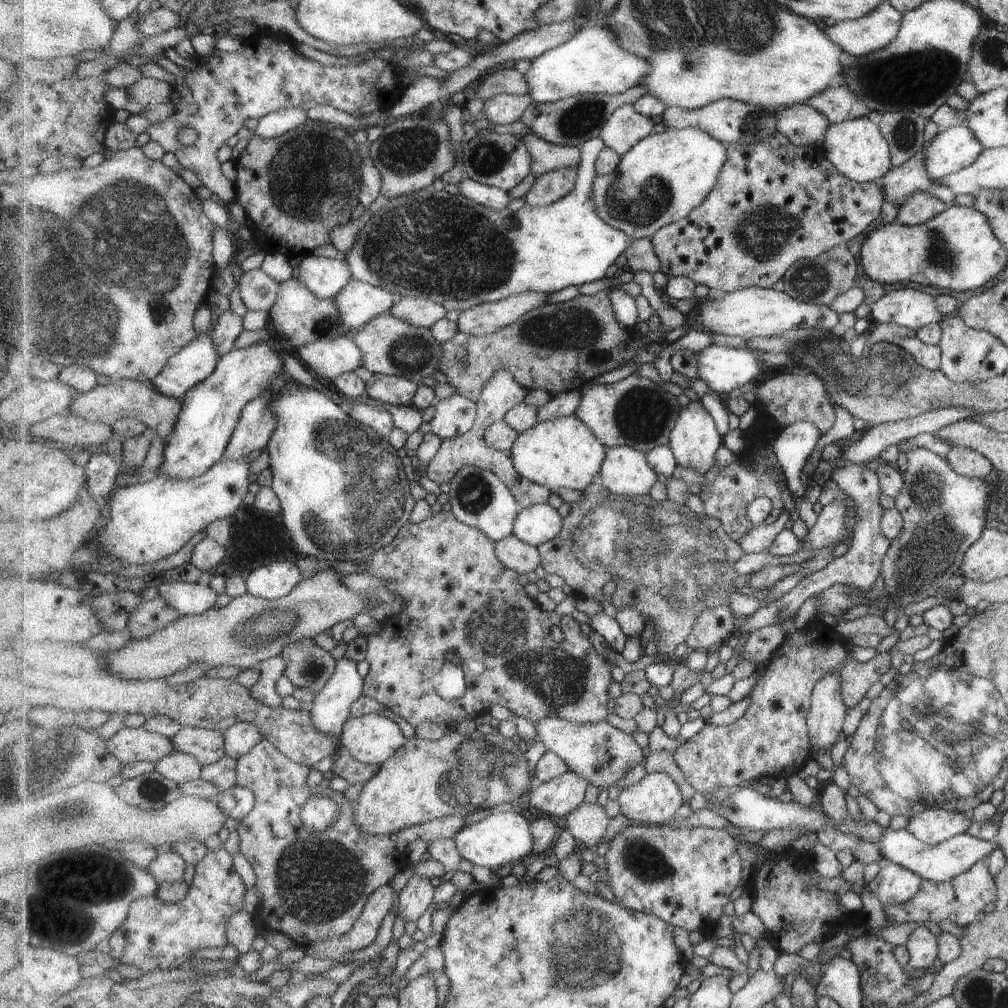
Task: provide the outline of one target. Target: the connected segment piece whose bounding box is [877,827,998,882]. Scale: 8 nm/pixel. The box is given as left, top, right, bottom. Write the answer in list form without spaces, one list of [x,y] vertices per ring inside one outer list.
[[[884,829],[881,838],[878,840],[880,853],[886,862],[901,865],[919,875],[920,879],[928,881],[945,882],[959,873],[965,873],[970,866],[975,865],[982,859],[987,859],[994,852],[998,843],[993,841],[982,841],[972,836],[961,833],[949,837],[946,841],[934,845],[919,841],[915,835],[905,829],[891,830]]]

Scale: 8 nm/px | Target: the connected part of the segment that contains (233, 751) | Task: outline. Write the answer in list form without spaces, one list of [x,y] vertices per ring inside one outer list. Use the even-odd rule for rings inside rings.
[[[247,721],[235,723],[224,732],[226,736],[226,754],[239,760],[249,754],[251,749],[265,739],[263,731]]]

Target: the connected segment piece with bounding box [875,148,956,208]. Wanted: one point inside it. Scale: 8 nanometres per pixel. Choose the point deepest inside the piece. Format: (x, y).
(898, 183)

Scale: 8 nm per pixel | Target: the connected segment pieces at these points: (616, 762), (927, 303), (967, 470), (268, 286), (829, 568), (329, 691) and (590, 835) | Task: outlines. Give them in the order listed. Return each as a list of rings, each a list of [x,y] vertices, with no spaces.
[[[555,716],[539,719],[534,726],[537,730],[537,739],[545,744],[547,750],[564,758],[569,769],[573,769],[599,788],[613,786],[631,768],[643,762],[645,752],[637,744],[637,740],[631,734],[611,726],[607,721],[581,724]]]
[[[904,286],[889,291],[869,306],[868,319],[872,322],[895,323],[914,331],[947,318],[934,305],[934,297]]]
[[[951,447],[945,458],[958,475],[981,478],[991,477],[993,472],[989,460],[978,452],[963,447]]]
[[[265,270],[244,271],[239,280],[240,293],[248,310],[270,312],[280,293],[280,282]]]
[[[856,463],[846,468],[837,467],[831,472],[831,479],[837,484],[839,492],[844,493],[856,508],[855,524],[848,544],[848,550],[843,556],[835,557],[828,562],[823,570],[814,572],[811,576],[804,578],[799,584],[790,590],[785,596],[778,598],[775,602],[761,607],[757,612],[749,615],[744,622],[742,630],[753,632],[763,626],[779,625],[788,619],[789,614],[794,614],[803,606],[805,600],[822,593],[835,583],[850,585],[859,589],[871,588],[875,578],[879,576],[880,566],[885,551],[889,548],[890,540],[881,534],[879,521],[884,511],[878,502],[881,494],[877,475],[873,471],[863,468],[862,463]]]
[[[343,658],[338,660],[335,674],[328,680],[327,686],[315,697],[309,705],[314,725],[317,730],[328,735],[341,737],[344,731],[344,725],[351,716],[352,706],[364,694],[364,678],[361,678],[357,663]]]
[[[583,803],[566,816],[565,828],[576,841],[595,848],[605,838],[609,815],[602,804]]]

